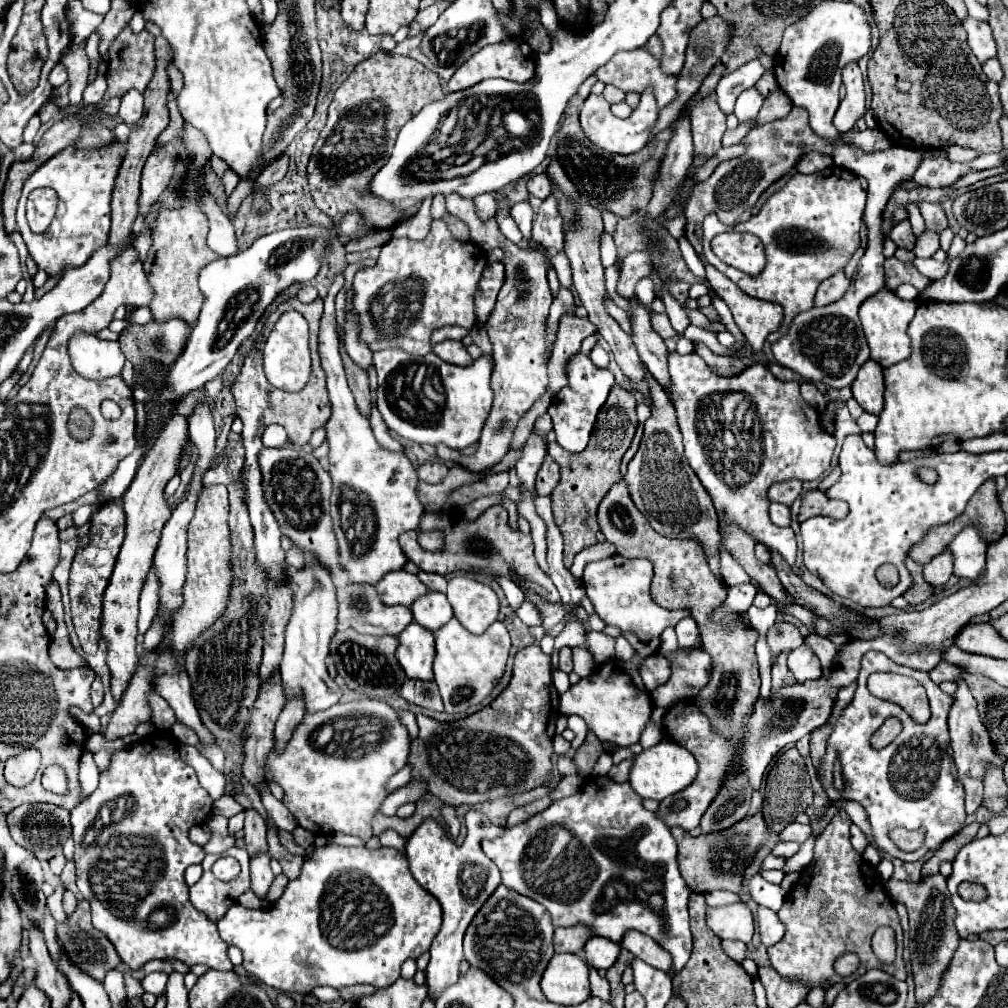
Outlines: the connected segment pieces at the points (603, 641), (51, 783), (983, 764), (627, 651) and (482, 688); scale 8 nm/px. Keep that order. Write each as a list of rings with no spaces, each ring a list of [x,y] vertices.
[[[586,632],[586,648],[600,664],[604,660],[614,660],[614,638],[602,632]]]
[[[48,766],[42,774],[42,784],[46,790],[50,792],[56,792],[56,794],[64,794],[68,784],[66,784],[66,774],[62,768],[56,768],[56,766]]]
[[[956,680],[956,686],[958,686],[958,690],[952,696],[954,702],[950,706],[948,726],[950,726],[952,748],[954,748],[954,762],[958,766],[958,780],[962,782],[962,786],[966,790],[966,812],[974,814],[976,808],[982,804],[982,776],[984,776],[988,764],[998,760],[998,756],[990,744],[986,728],[982,726],[982,722],[978,718],[978,710],[976,710],[968,684],[964,680]]]
[[[618,636],[616,638],[616,658],[622,658],[622,660],[630,660],[632,656],[632,648],[628,644],[628,640],[624,636]]]
[[[456,618],[444,624],[436,636],[436,656],[434,656],[434,682],[440,688],[440,696],[448,714],[466,712],[470,706],[480,704],[502,678],[508,650],[510,650],[510,634],[506,626],[496,620],[484,634],[470,634]]]

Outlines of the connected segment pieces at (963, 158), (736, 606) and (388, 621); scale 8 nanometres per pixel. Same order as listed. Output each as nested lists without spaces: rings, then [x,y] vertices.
[[[950,146],[950,148],[944,150],[944,154],[946,154],[950,160],[954,160],[954,162],[968,162],[968,160],[972,160],[972,158],[978,156],[974,150],[970,150],[970,148],[960,148],[960,146]]]
[[[748,582],[748,584],[738,584],[738,586],[732,586],[728,588],[728,598],[726,598],[726,606],[716,610],[716,620],[722,618],[724,614],[728,612],[746,612],[750,606],[752,606],[752,600],[756,596],[756,588]]]
[[[368,584],[362,588],[340,588],[338,606],[338,622],[350,624],[360,634],[398,636],[412,622],[412,612],[408,606],[386,608],[386,604],[374,596],[374,586]]]

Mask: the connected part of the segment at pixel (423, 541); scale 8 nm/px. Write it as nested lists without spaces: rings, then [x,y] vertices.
[[[438,530],[421,533],[418,537],[419,544],[428,552],[438,552],[444,547],[444,537]]]

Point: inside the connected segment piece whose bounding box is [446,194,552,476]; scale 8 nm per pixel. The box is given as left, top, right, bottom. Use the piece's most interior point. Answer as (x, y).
(517, 328)

